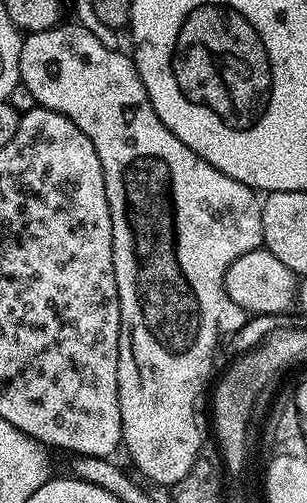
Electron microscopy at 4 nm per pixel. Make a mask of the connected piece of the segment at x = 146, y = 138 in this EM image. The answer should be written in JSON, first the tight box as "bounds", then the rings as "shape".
{"bounds":[19,21,263,485],"shape":[[[76,21],[62,22],[46,31],[34,31],[26,34],[21,40],[21,56],[19,57],[19,73],[21,82],[31,89],[31,97],[35,97],[38,107],[46,107],[79,125],[83,129],[83,137],[95,145],[95,153],[99,153],[99,165],[103,165],[105,188],[107,189],[107,205],[111,209],[111,233],[113,234],[113,260],[115,261],[115,281],[119,285],[119,305],[121,306],[121,336],[119,337],[119,413],[121,414],[121,442],[124,450],[129,450],[133,463],[146,476],[150,483],[177,485],[189,477],[193,470],[193,462],[201,451],[201,427],[197,424],[197,398],[210,386],[213,375],[213,350],[217,347],[217,338],[221,331],[232,333],[239,330],[247,320],[247,312],[231,297],[225,288],[227,269],[243,253],[258,250],[263,243],[263,221],[261,220],[261,203],[258,192],[253,188],[219,173],[215,165],[207,165],[203,157],[191,153],[163,121],[159,121],[159,113],[151,105],[151,97],[147,97],[147,89],[139,77],[137,67],[124,50],[113,50],[103,45],[91,32]]]}

